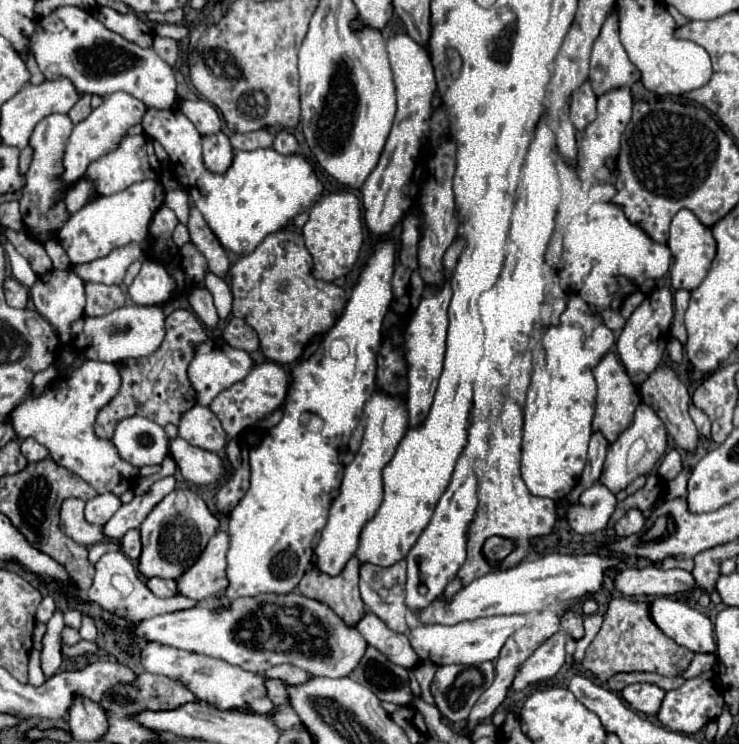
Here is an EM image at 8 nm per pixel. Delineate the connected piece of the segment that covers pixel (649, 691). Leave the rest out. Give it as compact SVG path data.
M630 684L622 690L622 698L638 712L644 712L648 716L658 714L658 708L664 698L664 690L654 684Z

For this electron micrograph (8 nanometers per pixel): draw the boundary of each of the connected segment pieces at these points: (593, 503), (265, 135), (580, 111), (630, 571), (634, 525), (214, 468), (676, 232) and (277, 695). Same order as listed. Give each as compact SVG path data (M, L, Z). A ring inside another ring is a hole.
M596 480L580 494L576 504L570 504L566 500L560 500L560 504L566 508L566 520L574 532L594 534L606 528L610 516L614 514L616 496Z
M254 130L246 134L234 134L230 138L234 150L256 150L256 148L268 148L274 142L274 136L268 130Z
M584 82L574 94L570 104L570 120L576 130L584 130L596 116L596 94L592 92L590 82Z
M658 566L622 568L614 576L614 586L624 596L674 596L696 588L686 570L662 570Z
M630 508L630 512L626 512L618 524L616 524L616 534L622 538L622 536L630 536L630 534L636 534L644 528L644 522L646 518L642 516L642 512L638 512L638 508Z
M176 438L170 442L170 454L176 466L180 468L182 476L196 486L214 484L222 480L226 474L224 460L218 454L196 448L182 438Z
M684 208L682 212L678 212L674 216L674 220L670 224L667 245L672 256L674 256L674 262L672 262L669 270L671 286L674 290L686 289L692 291L696 289L706 277L706 272L710 270L710 264L716 256L716 240L712 236L712 228L706 228L706 224L702 224L694 216L694 212ZM677 268L683 268L683 271L677 270Z
M266 678L266 688L268 688L268 696L274 704L288 704L288 692L286 692L286 684L280 680L270 680Z

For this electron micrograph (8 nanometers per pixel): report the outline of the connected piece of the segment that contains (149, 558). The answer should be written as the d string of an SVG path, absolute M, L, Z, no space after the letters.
M174 490L164 496L162 502L140 524L142 554L138 558L140 574L148 578L172 578L178 580L186 568L190 568L204 552L208 540L218 530L218 518L208 510L206 502L192 490Z

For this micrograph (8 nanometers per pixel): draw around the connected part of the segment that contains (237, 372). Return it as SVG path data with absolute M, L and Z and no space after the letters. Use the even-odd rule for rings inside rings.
M208 340L204 344L198 346L196 350L196 356L194 360L190 362L190 368L188 368L188 376L190 376L190 382L196 390L196 400L200 406L208 406L222 390L230 388L232 384L244 380L252 368L252 356L248 352L242 352L242 350L236 350L236 348L230 348L224 340Z

